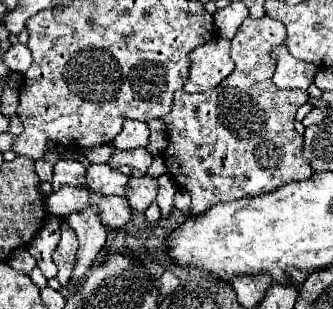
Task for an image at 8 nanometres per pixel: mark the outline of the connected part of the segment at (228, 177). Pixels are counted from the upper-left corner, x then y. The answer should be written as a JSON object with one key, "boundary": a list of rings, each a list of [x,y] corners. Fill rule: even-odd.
{"boundary":[[[249,17],[241,23],[231,39],[231,57],[235,61],[231,77],[223,79],[215,89],[205,93],[187,95],[183,89],[175,91],[171,111],[161,117],[161,121],[167,125],[165,133],[169,137],[169,145],[163,151],[163,161],[173,181],[177,181],[177,185],[191,195],[191,215],[201,215],[221,201],[271,193],[289,181],[303,181],[313,175],[311,165],[303,157],[303,137],[293,129],[295,111],[309,101],[309,93],[301,89],[281,91],[271,81],[277,65],[271,51],[277,45],[285,45],[285,41],[287,31],[279,21],[273,21],[271,17]]]}

